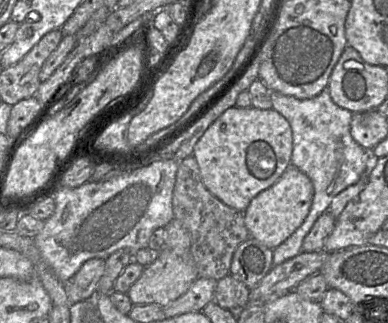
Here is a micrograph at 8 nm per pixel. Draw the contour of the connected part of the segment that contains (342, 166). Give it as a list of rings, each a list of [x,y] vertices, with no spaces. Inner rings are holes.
[[[324,88],[309,99],[270,92],[272,109],[280,113],[292,130],[291,165],[306,174],[313,185],[313,198],[303,223],[280,245],[273,249],[272,265],[276,266],[302,252],[302,242],[317,218],[328,211],[333,198],[367,174],[371,154],[354,141],[350,134],[353,113],[336,105]]]

